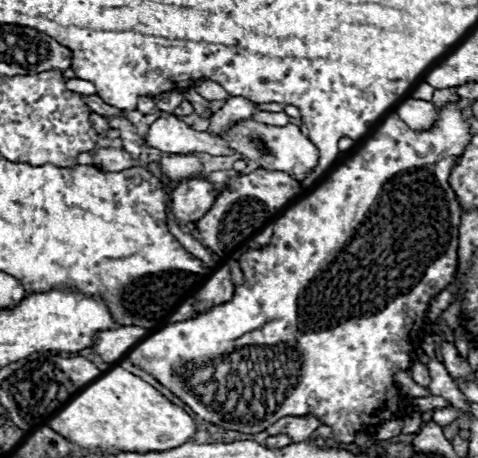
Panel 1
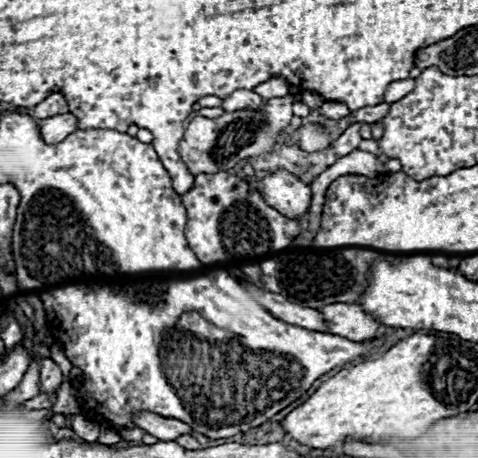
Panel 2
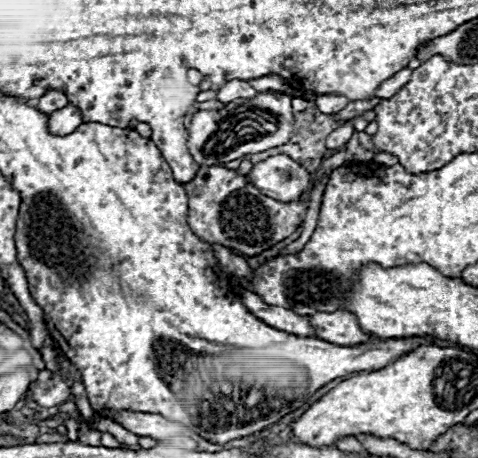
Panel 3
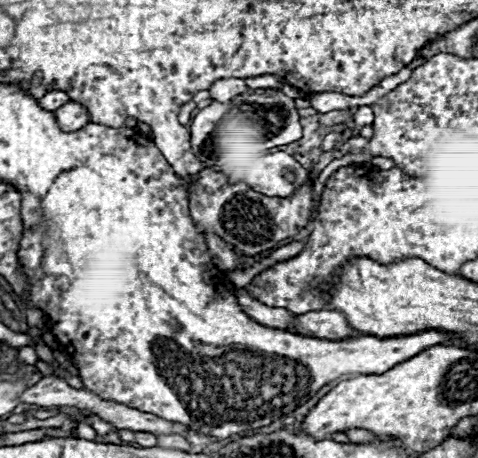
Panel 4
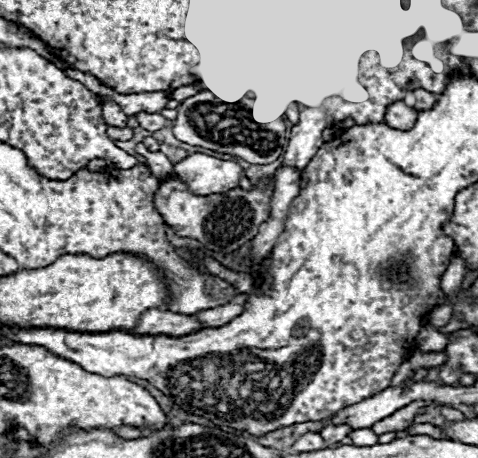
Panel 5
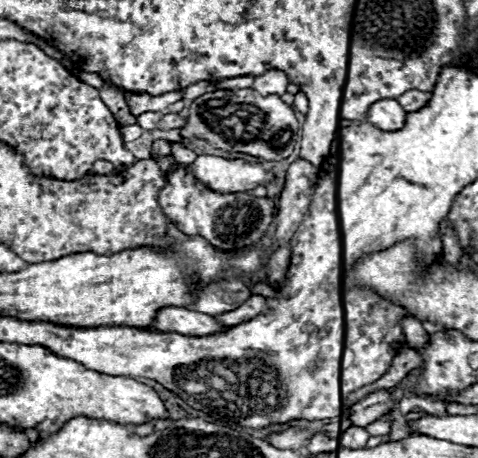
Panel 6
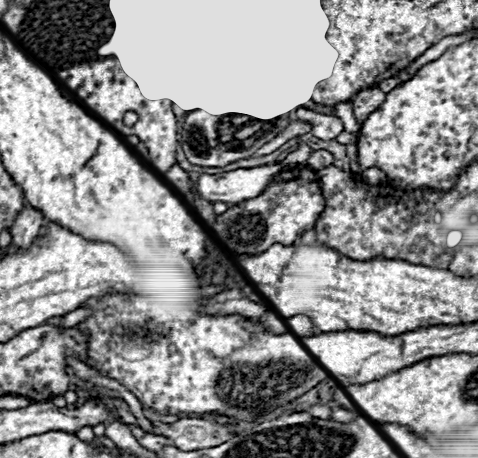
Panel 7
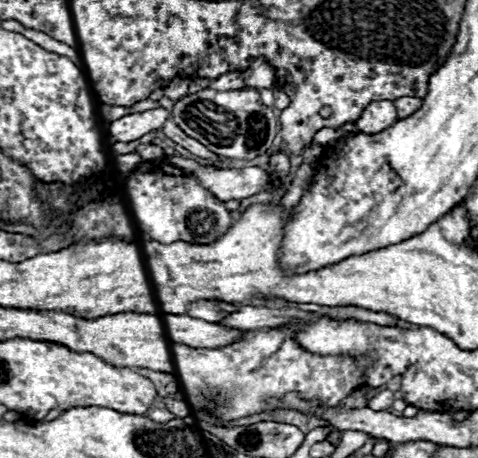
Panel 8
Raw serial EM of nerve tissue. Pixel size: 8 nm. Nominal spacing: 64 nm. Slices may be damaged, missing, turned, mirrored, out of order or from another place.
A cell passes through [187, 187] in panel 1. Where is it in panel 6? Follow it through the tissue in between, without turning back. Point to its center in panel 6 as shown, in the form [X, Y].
[236, 176]

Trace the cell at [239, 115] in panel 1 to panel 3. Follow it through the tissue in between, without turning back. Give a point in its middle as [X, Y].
[236, 90]

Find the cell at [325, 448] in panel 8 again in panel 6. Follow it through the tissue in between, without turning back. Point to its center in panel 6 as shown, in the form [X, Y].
[318, 444]

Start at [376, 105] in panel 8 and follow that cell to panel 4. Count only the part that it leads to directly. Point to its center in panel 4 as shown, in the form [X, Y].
[71, 118]

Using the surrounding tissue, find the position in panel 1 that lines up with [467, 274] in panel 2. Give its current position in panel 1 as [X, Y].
[16, 294]

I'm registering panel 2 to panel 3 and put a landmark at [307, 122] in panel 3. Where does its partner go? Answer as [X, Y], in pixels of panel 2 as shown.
[308, 129]

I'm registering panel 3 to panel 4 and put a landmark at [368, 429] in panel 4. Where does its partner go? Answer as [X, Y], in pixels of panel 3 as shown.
[368, 429]

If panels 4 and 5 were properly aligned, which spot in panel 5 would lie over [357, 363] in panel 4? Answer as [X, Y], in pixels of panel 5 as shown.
[120, 363]

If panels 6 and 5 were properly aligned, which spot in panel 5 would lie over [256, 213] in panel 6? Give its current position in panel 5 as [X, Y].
[244, 213]

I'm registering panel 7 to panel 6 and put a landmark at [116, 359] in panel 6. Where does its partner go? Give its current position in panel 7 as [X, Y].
[358, 368]

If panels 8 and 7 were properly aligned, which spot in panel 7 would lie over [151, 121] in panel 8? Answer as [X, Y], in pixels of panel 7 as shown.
[306, 122]

